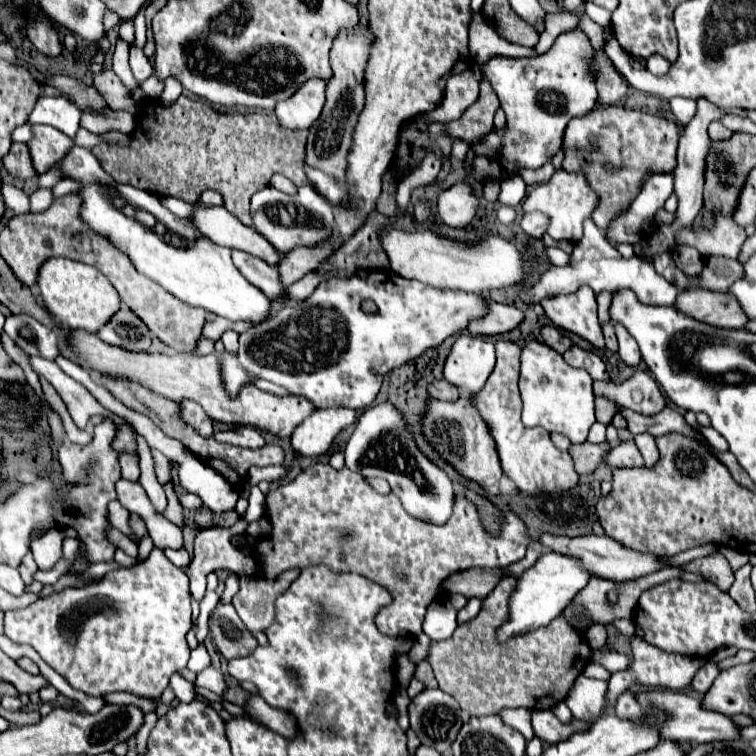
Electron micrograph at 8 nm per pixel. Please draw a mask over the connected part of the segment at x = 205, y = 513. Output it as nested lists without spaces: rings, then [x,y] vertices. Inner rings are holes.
[[[201,506],[199,514],[195,516],[195,524],[197,524],[195,532],[201,532],[201,530],[211,528],[211,510],[209,510],[209,508],[205,508],[205,506]]]

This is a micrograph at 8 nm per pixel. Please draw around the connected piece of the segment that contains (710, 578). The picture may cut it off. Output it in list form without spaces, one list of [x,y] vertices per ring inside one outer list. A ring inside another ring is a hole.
[[[715,552],[713,556],[707,558],[699,558],[693,562],[687,562],[683,566],[679,566],[683,572],[691,572],[691,574],[699,574],[703,580],[715,584],[719,590],[729,592],[731,584],[735,582],[733,570],[729,566],[729,562],[725,560],[725,556],[721,552]]]

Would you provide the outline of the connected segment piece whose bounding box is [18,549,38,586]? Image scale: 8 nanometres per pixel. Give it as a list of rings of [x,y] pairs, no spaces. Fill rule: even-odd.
[[[31,549],[27,552],[27,554],[22,559],[19,567],[19,573],[25,583],[26,586],[29,586],[33,582],[33,574],[38,570],[37,565],[34,561],[33,554]]]

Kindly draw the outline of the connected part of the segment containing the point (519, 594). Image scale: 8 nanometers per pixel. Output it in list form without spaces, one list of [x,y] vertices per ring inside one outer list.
[[[549,552],[543,554],[535,566],[531,566],[529,570],[525,570],[519,578],[519,584],[511,596],[511,610],[509,610],[509,622],[505,622],[505,626],[501,626],[499,640],[505,642],[511,636],[529,632],[529,630],[537,630],[545,624],[549,624],[555,616],[559,616],[571,602],[573,598],[587,586],[591,578],[591,572],[581,564],[579,558],[575,556],[565,556],[559,552]]]

